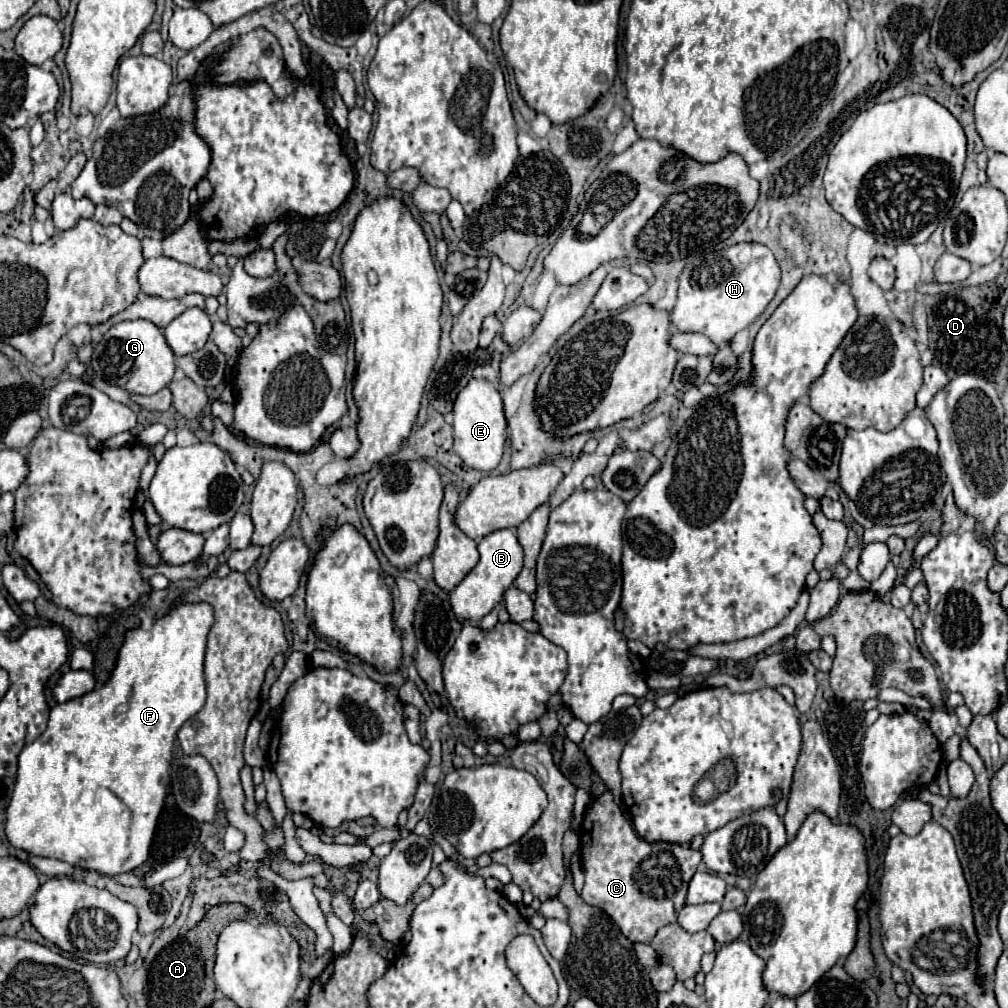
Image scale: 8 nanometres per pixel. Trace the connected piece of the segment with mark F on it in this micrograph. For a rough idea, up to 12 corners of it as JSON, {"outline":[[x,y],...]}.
{"outline":[[209,603],[125,633],[19,755],[11,845],[147,861]]}

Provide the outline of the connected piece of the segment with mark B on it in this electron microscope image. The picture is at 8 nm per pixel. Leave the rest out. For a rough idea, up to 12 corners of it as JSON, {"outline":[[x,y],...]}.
{"outline":[[513,529],[479,541],[481,559],[451,591],[459,619],[483,619],[523,569]]}

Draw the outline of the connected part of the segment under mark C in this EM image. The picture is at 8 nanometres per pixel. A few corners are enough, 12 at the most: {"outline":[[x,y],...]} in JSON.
{"outline":[[609,791],[579,839],[581,897],[631,941],[677,921],[697,849],[647,843]]}

